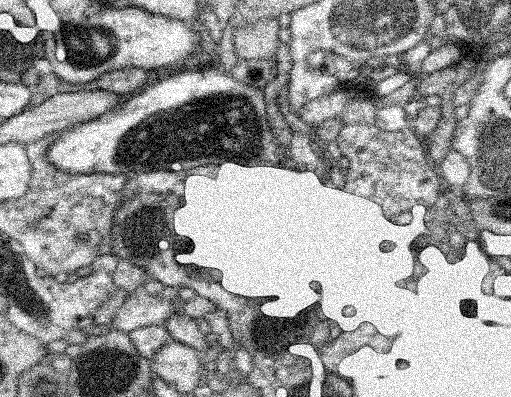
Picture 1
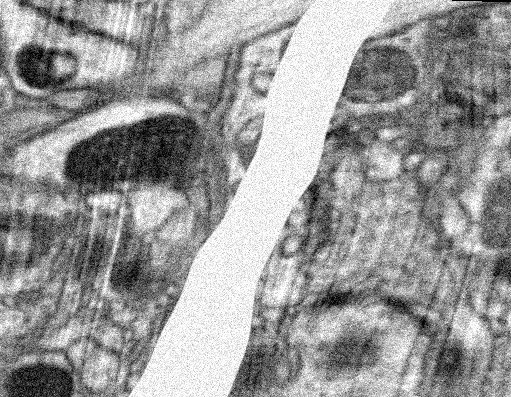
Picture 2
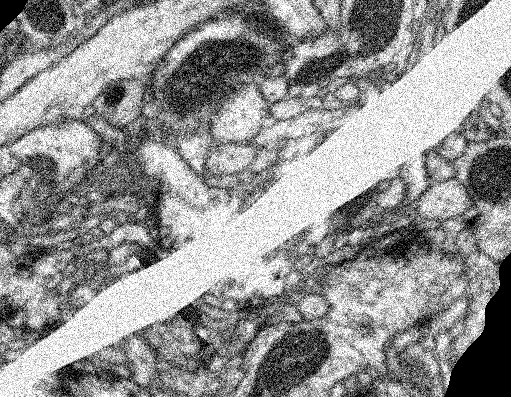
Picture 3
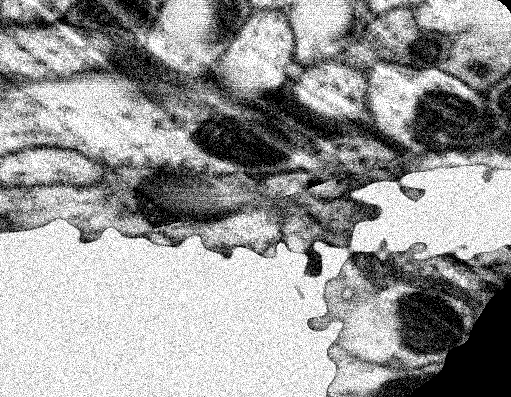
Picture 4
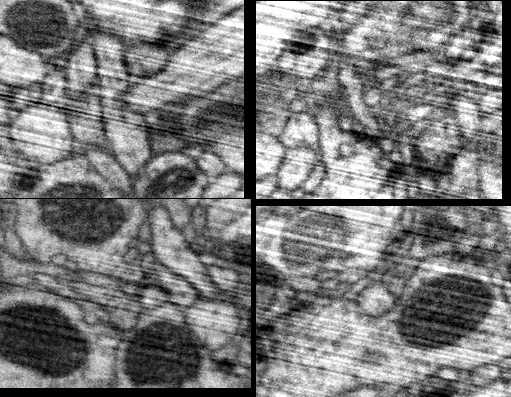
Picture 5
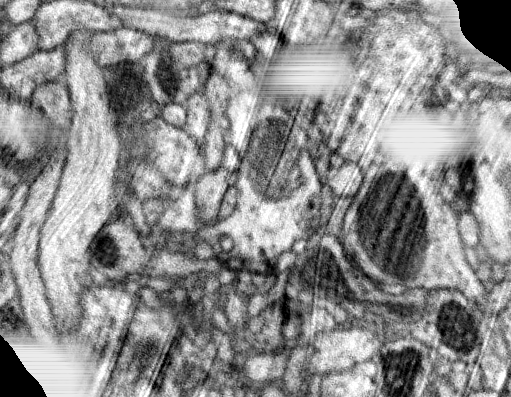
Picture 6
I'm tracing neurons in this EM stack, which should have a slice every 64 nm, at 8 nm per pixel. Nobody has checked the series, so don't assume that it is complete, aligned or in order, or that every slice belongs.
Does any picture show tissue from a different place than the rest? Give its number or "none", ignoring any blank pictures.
4

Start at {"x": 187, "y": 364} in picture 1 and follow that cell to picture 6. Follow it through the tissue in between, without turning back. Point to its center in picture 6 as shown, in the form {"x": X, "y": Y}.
{"x": 300, "y": 18}

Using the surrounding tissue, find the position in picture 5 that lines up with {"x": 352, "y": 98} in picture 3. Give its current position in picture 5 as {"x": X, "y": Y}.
{"x": 183, "y": 235}

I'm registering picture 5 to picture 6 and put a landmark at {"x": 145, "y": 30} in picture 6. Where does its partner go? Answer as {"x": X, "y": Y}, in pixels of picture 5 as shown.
{"x": 131, "y": 182}

